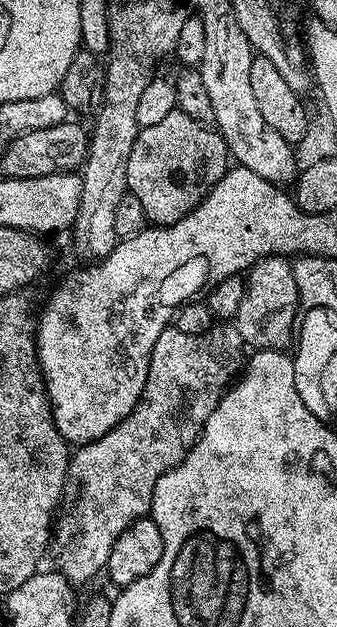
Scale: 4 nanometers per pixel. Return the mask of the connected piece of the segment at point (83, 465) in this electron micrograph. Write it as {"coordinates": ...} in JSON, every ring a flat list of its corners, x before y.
{"coordinates":[[172,325,157,337,142,399,109,433,82,444,72,454,69,475,79,482,76,531,59,526,53,531,54,546,59,546,57,570,68,583,80,585,98,571,100,574,109,561,113,541,133,521,150,512,157,481,191,452,205,421,209,421,209,413,217,409,233,380,244,370,243,351,241,333,234,325,213,325,207,332,197,334,181,333]]}

